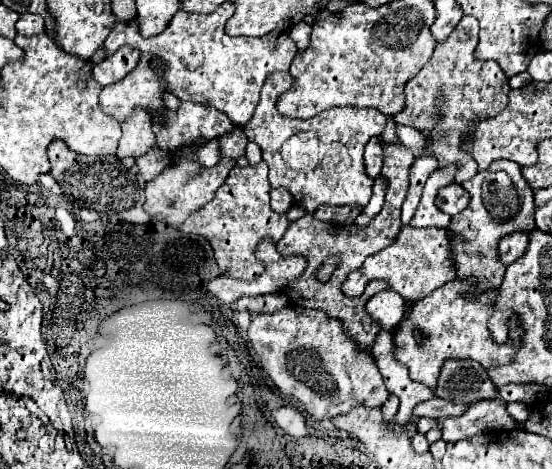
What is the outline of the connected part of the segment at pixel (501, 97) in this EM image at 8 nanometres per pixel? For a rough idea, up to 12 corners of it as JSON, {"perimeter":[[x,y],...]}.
{"perimeter":[[463,16],[405,86],[397,124],[427,134],[419,156],[477,174],[469,124],[507,106],[509,82],[475,60],[479,22]]}

